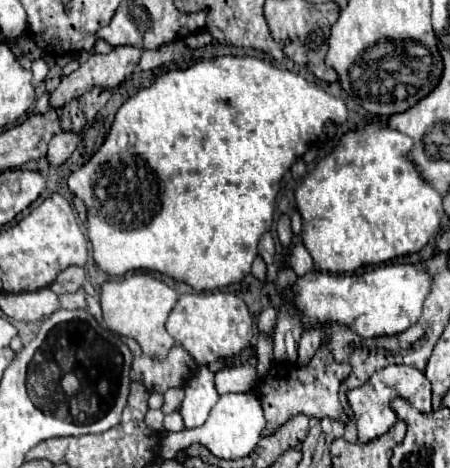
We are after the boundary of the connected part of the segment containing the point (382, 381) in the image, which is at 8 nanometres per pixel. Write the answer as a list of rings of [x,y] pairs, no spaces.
[[[403,364],[387,366],[379,372],[375,372],[369,378],[369,382],[363,384],[361,388],[347,392],[347,402],[353,408],[355,418],[357,418],[359,442],[371,442],[395,426],[395,412],[389,406],[393,398],[407,400],[419,412],[431,412],[431,384],[425,378],[425,374],[411,366],[403,366]]]

